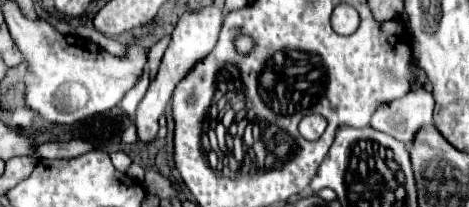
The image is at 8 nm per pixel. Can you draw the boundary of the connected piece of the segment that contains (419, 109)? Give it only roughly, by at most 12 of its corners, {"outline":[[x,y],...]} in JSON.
{"outline":[[422,87],[382,105],[370,125],[410,147],[434,125]]}

